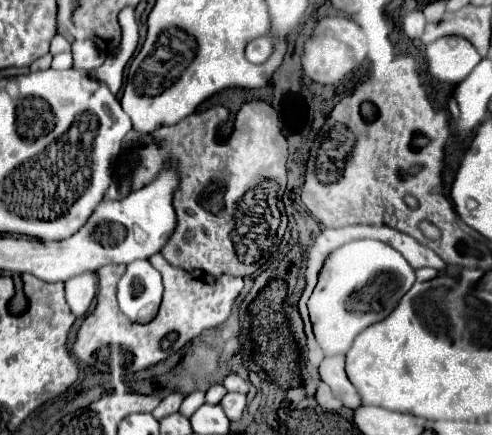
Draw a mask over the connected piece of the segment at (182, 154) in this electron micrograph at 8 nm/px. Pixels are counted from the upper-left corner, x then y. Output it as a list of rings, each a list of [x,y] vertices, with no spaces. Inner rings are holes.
[[[248,101],[232,117],[226,107],[216,105],[202,113],[188,115],[178,125],[160,127],[150,135],[154,143],[140,147],[136,155],[138,169],[132,167],[134,155],[128,155],[120,161],[118,175],[134,173],[132,189],[140,189],[142,185],[152,183],[152,179],[164,171],[166,163],[176,167],[176,173],[180,175],[180,187],[172,199],[176,205],[176,229],[168,243],[160,249],[162,257],[174,267],[182,267],[186,271],[200,269],[200,261],[204,261],[204,273],[214,277],[224,273],[236,277],[252,275],[258,267],[238,261],[230,231],[234,229],[236,203],[248,189],[266,179],[276,181],[280,189],[286,187],[288,143],[280,131],[280,119],[274,107],[264,101]],[[226,123],[232,123],[232,133],[228,137]],[[156,139],[162,139],[166,147],[160,147]],[[186,231],[194,233],[192,239],[184,237]]]

